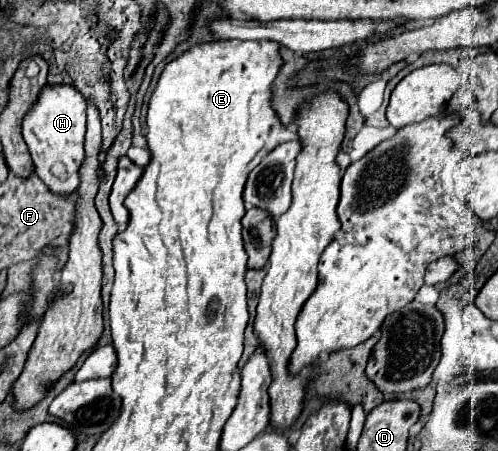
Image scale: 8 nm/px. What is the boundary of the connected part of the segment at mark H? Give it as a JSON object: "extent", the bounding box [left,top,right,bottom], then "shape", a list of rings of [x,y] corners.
{"extent":[23,85,87,195],"shape":[[[45,85],[37,103],[23,119],[23,139],[29,147],[35,173],[41,181],[55,191],[55,195],[71,195],[77,191],[81,179],[79,169],[85,161],[85,129],[87,129],[87,103],[83,95],[71,85]]]}

